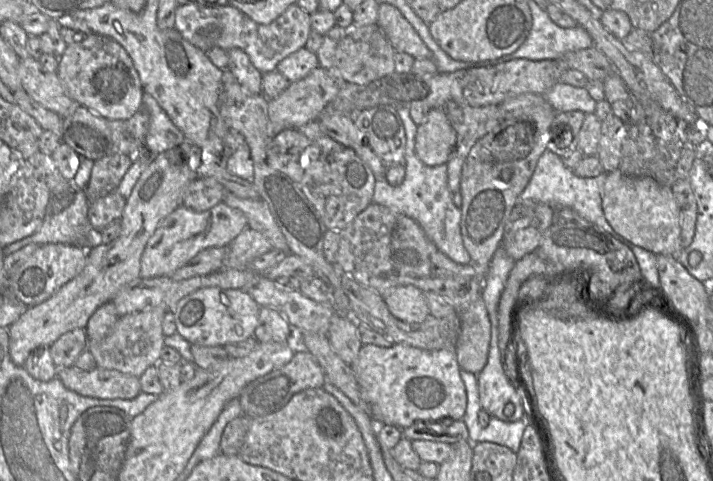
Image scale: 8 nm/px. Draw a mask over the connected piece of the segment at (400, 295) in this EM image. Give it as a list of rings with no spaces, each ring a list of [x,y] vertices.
[[[414,285],[396,286],[381,296],[390,313],[405,323],[421,323],[430,315],[425,293]]]

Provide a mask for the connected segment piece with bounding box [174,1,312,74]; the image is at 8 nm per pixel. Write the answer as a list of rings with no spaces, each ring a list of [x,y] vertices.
[[[195,1],[177,7],[174,28],[185,40],[205,53],[214,47],[225,51],[241,49],[262,74],[276,70],[280,61],[304,47],[312,30],[310,14],[297,3],[290,5],[271,23],[263,25],[254,22],[235,7],[208,6]]]

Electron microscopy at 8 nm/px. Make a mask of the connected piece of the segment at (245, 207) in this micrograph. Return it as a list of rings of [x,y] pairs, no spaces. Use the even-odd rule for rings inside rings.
[[[227,193],[223,202],[231,208],[242,211],[247,218],[248,228],[264,235],[271,242],[274,250],[281,254],[288,253],[287,241],[264,201],[242,199]]]

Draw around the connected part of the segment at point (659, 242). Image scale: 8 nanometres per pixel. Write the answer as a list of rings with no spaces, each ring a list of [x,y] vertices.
[[[619,169],[608,173],[602,209],[611,227],[632,244],[655,255],[678,255],[681,248],[680,211],[671,187],[651,177],[630,177]]]

